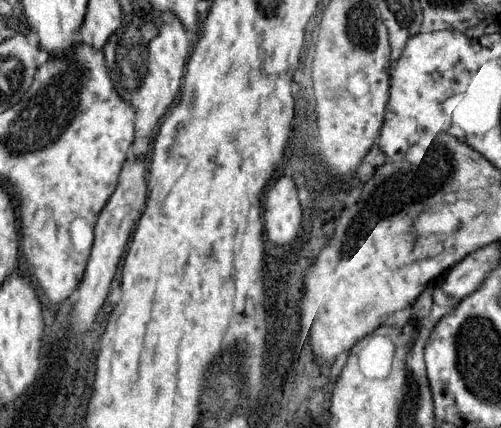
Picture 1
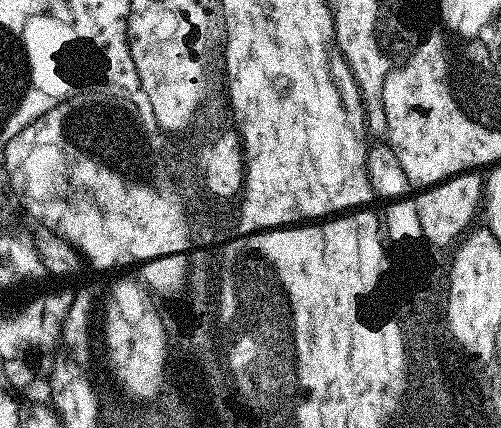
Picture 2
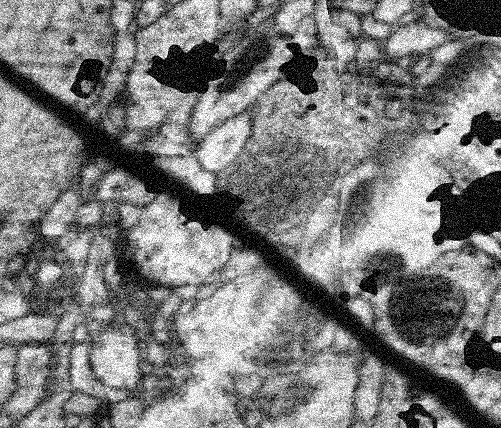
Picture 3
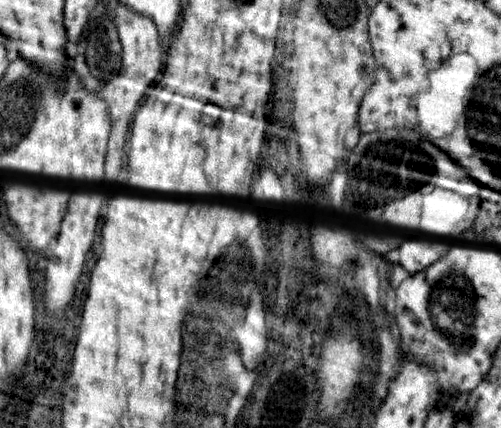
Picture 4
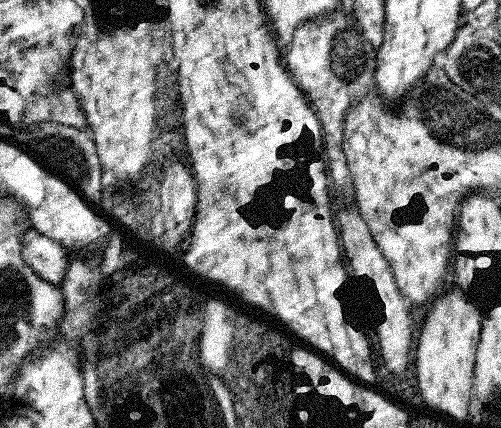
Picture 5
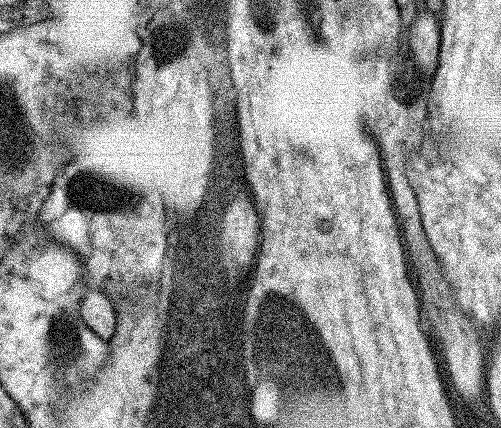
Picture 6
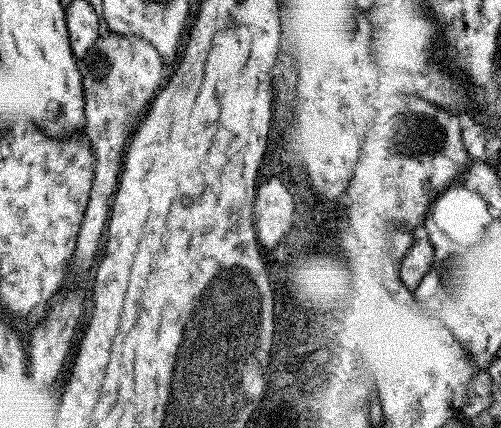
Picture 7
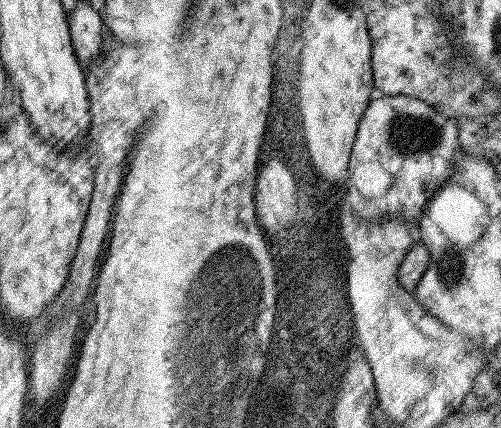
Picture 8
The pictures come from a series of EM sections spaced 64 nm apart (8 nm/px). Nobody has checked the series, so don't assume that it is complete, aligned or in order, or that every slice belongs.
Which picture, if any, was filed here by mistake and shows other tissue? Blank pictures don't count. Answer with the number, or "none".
3

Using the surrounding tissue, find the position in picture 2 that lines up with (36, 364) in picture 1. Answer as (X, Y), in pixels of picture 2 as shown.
(453, 307)

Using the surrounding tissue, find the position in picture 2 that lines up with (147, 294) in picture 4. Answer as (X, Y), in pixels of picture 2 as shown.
(334, 281)

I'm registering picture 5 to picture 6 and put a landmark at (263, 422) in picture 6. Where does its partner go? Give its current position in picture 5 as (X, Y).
(210, 370)

